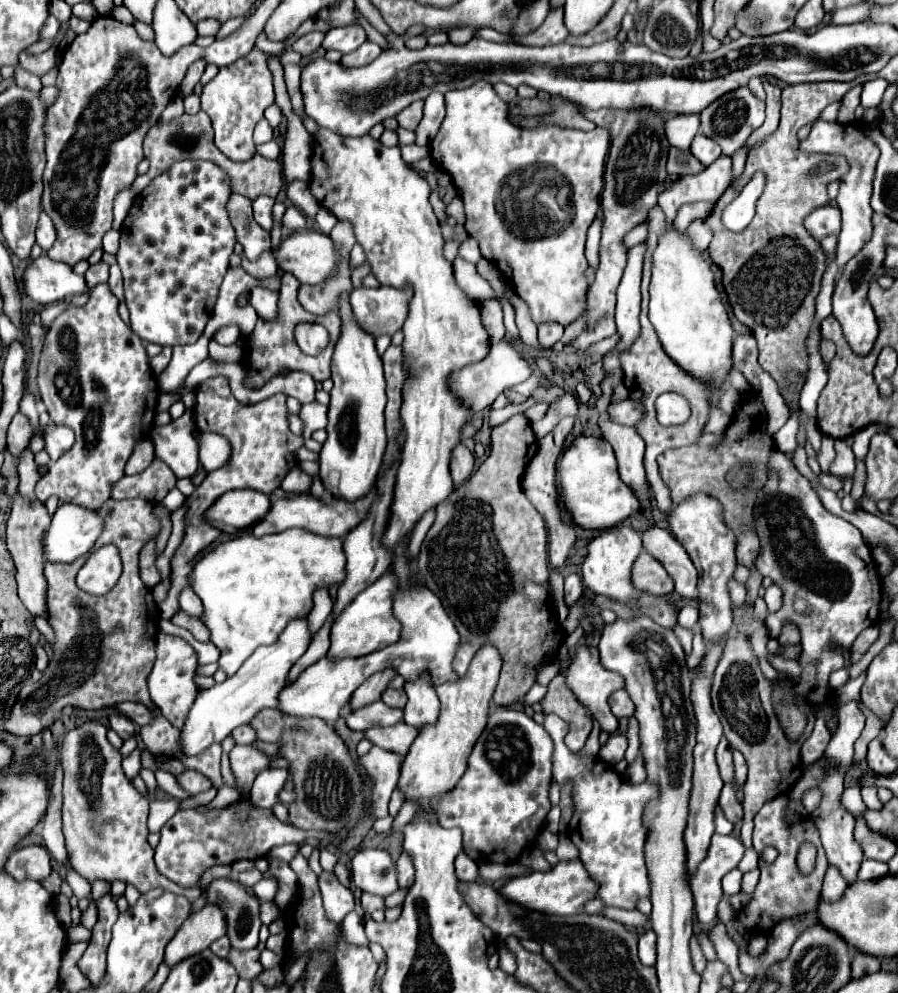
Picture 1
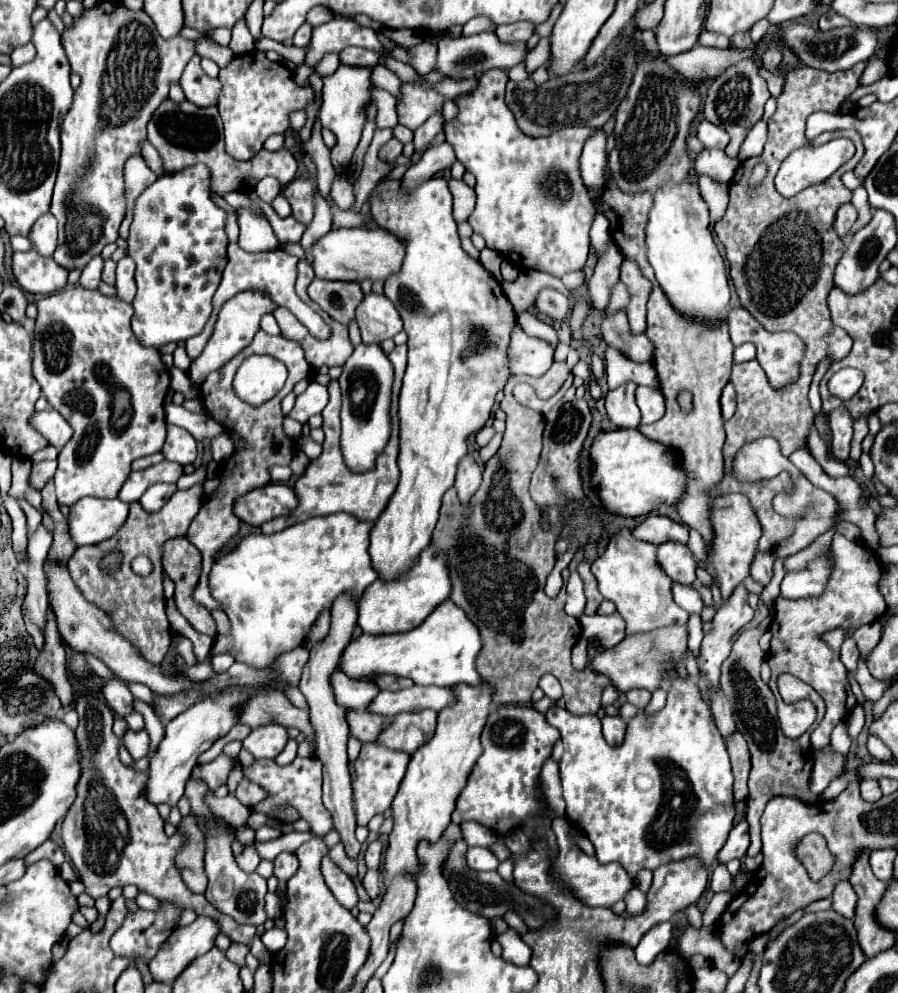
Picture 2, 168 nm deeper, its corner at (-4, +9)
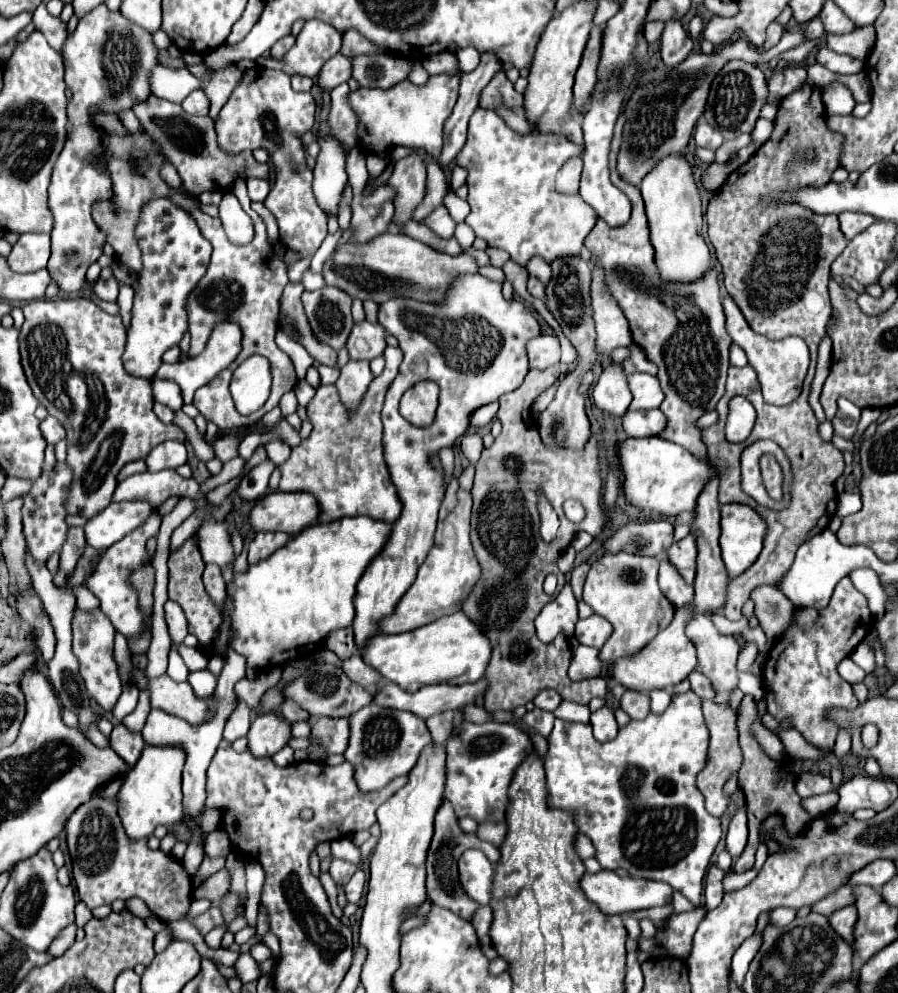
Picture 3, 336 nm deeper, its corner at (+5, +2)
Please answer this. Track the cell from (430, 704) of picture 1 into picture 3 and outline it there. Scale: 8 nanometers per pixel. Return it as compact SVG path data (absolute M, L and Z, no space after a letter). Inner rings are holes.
M375 703L353 713L349 717L349 729L351 729L349 747L343 753L343 757L355 767L357 787L365 793L379 791L399 775L409 775L423 747L433 743L431 733L423 719L409 711L393 711L377 707Z

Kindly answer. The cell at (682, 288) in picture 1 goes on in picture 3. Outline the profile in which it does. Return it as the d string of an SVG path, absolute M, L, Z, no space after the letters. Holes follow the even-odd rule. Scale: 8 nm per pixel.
M667 155L661 159L639 185L647 219L651 227L651 243L657 255L657 267L665 281L695 281L711 269L709 247L701 235L703 199L693 179L689 161L683 155Z

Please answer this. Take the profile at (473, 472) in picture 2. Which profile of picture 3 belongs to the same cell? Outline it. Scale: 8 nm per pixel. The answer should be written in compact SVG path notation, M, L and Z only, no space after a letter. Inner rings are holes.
M459 489L457 497L459 497L459 505L449 513L445 521L439 521L437 525L435 545L429 551L425 563L419 567L415 583L399 601L395 613L383 619L381 623L383 633L413 631L417 627L433 623L443 615L457 613L461 609L461 603L469 597L469 591L473 591L477 579L481 579L481 565L473 553L471 539L469 539L469 529L471 529L469 519L471 519L471 505L473 505L471 493L465 493Z

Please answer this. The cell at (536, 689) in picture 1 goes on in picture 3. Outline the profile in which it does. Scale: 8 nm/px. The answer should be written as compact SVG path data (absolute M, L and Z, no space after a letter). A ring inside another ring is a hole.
M545 689L533 699L533 703L535 703L535 707L539 707L543 711L555 711L559 707L559 703L561 703L561 695L557 691Z

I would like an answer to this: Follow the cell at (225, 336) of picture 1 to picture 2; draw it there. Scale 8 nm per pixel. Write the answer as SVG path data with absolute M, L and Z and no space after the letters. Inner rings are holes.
M240 292L238 296L234 296L230 302L224 304L224 308L220 310L218 314L218 322L216 322L216 328L214 328L214 334L212 338L208 340L204 352L192 362L192 366L188 368L190 372L190 378L194 382L200 382L204 380L210 372L218 370L220 366L224 366L232 356L236 356L242 348L246 348L254 334L260 330L260 318L264 314L272 314L278 306L270 300L270 296L266 296L266 292Z

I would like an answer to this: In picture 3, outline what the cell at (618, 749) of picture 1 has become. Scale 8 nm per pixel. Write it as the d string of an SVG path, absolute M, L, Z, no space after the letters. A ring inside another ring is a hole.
M601 707L599 711L591 713L591 727L593 727L593 735L597 741L609 741L619 731L615 715L609 707Z

